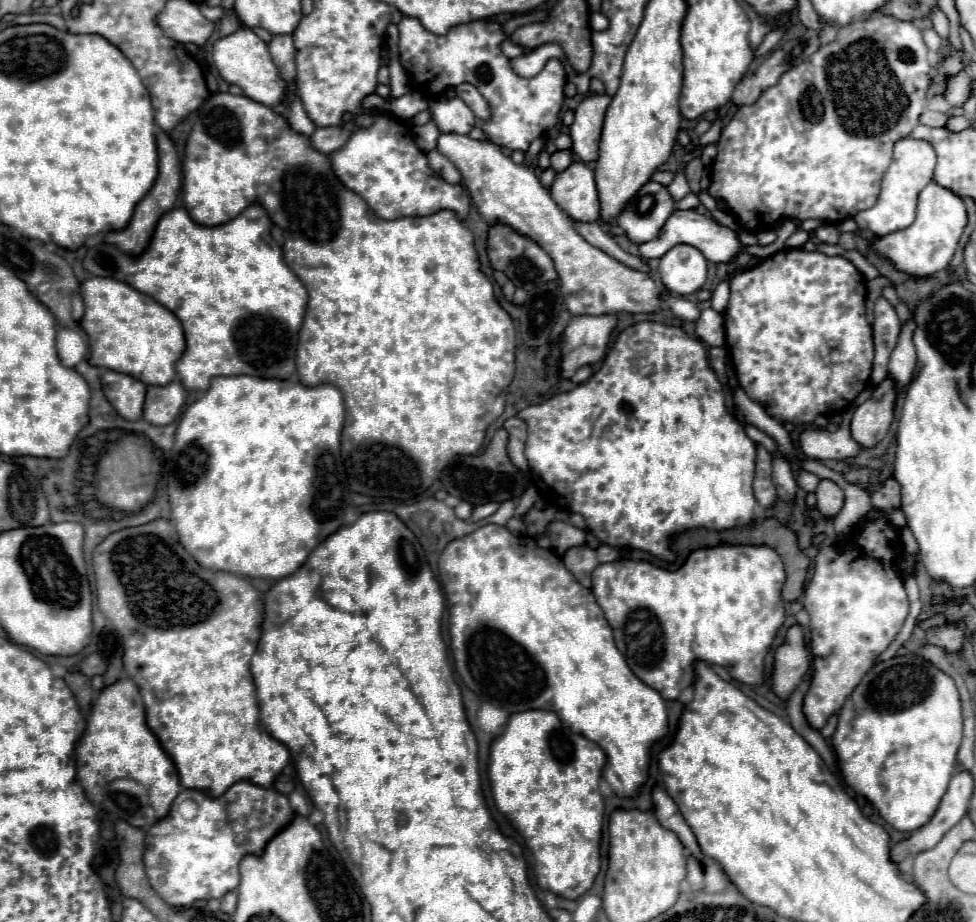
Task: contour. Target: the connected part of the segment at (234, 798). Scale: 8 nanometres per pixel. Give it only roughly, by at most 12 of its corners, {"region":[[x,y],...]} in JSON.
{"region":[[236,782],[182,790],[144,866],[170,906],[222,898],[296,812]]}

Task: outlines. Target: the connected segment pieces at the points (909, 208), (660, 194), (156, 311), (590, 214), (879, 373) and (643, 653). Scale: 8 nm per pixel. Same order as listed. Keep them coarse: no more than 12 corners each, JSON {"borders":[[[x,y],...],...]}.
{"borders":[[[898,140],[878,202],[854,216],[886,236],[914,222],[918,194],[932,180],[936,152]],[[650,180],[616,224],[632,242],[658,236],[674,200]],[[84,280],[90,364],[176,380],[180,320],[152,296]],[[572,162],[550,194],[574,222],[598,222],[594,172]],[[880,296],[874,306],[872,384],[884,380],[900,334],[894,306]],[[768,546],[616,560],[592,592],[662,698],[694,664],[762,684],[784,624]]]}

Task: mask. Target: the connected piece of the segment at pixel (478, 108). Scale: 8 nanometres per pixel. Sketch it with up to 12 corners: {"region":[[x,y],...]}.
{"region":[[472,84],[454,86],[476,118],[490,116],[486,100]]}

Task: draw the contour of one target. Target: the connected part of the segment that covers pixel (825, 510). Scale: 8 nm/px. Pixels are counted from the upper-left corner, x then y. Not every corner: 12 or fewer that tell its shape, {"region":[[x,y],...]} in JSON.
{"region":[[832,480],[816,488],[818,510],[834,516],[844,506],[844,492]]}

